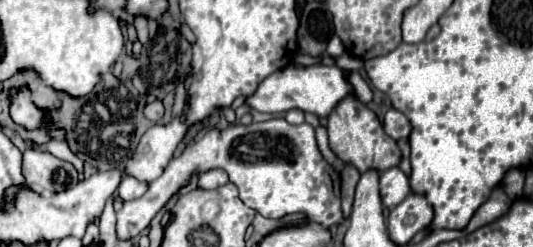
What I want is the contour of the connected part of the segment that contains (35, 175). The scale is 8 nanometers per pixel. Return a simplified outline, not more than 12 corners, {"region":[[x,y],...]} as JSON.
{"region":[[24,151],[26,185],[52,193],[78,183],[70,163]]}

